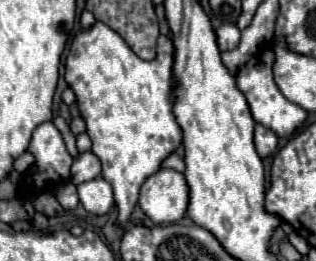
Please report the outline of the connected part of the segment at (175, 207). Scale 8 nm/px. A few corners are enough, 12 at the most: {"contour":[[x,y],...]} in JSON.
{"contour":[[161,169],[139,191],[141,211],[157,225],[185,217],[183,173]]}

